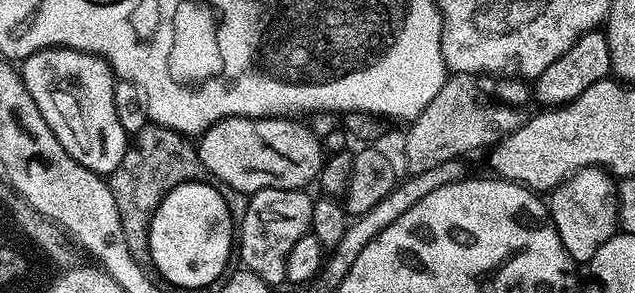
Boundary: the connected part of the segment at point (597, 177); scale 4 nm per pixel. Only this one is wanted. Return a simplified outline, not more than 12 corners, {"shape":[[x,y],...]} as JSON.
{"shape":[[602,168],[574,172],[549,211],[576,265],[619,228],[616,181]]}

